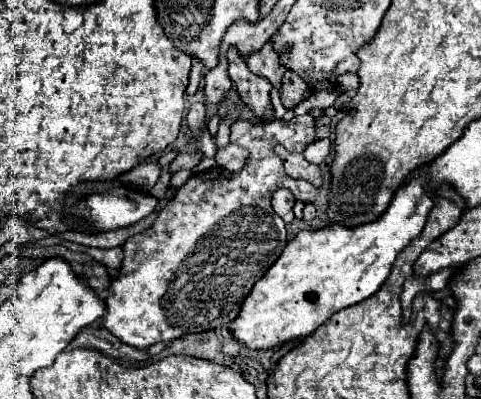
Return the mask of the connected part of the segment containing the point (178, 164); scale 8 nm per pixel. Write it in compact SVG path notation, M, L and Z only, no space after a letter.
M179 153L175 157L175 161L169 165L169 169L171 169L171 173L175 173L179 169L193 169L201 159L203 159L203 153Z

